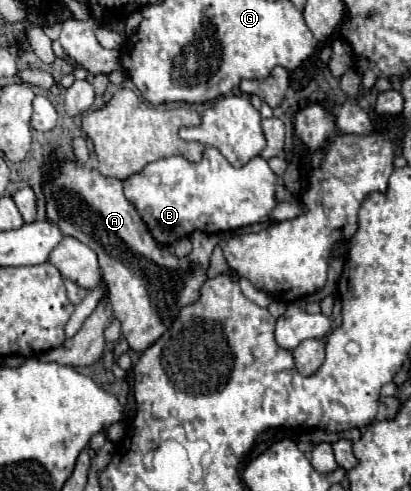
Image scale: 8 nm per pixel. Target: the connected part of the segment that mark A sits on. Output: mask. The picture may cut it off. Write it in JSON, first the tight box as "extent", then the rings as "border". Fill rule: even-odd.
{"extent":[43,159,219,351],"border":[[[47,159],[43,195],[47,219],[57,223],[63,235],[79,239],[97,253],[109,287],[111,309],[121,321],[123,337],[133,351],[145,351],[167,331],[179,309],[199,297],[199,287],[207,279],[209,257],[219,237],[193,233],[193,251],[187,257],[171,255],[167,247],[155,243],[135,207],[125,199],[123,181],[101,175],[77,159]]]}

